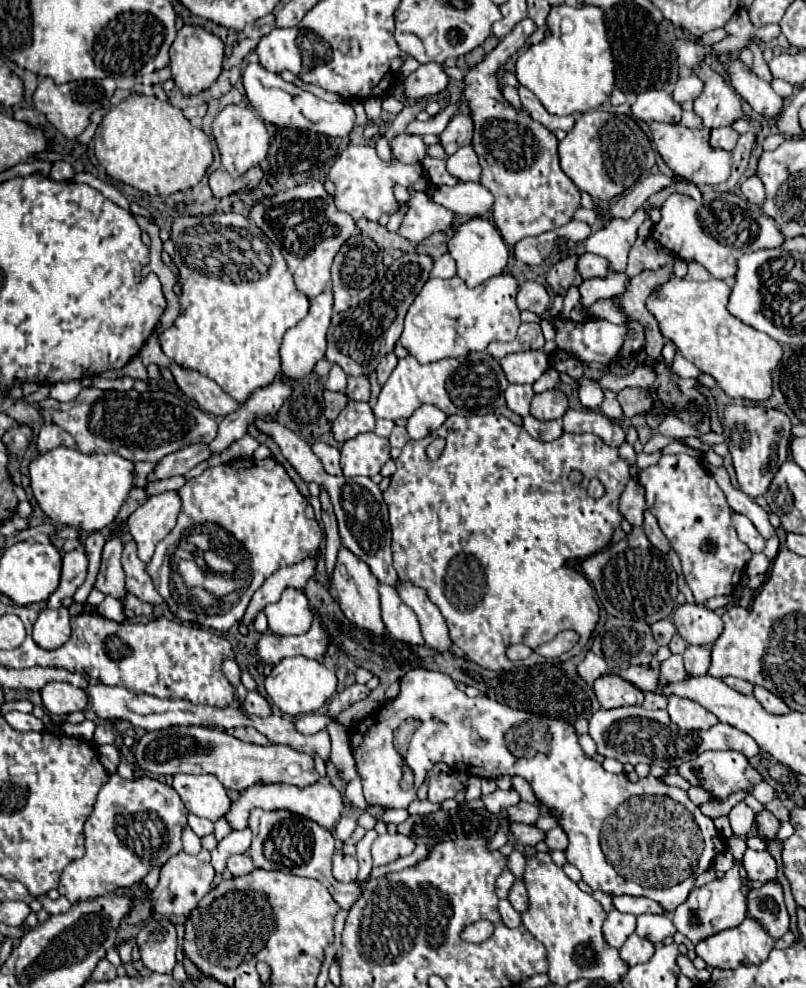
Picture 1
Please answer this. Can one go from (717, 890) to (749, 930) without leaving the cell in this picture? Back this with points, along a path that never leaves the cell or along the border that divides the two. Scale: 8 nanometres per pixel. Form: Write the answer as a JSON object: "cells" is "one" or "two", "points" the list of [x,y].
{"cells":"two","points":[[695,944],[706,940],[706,937],[714,936],[716,933],[721,933],[726,929],[738,927],[747,916]]}

